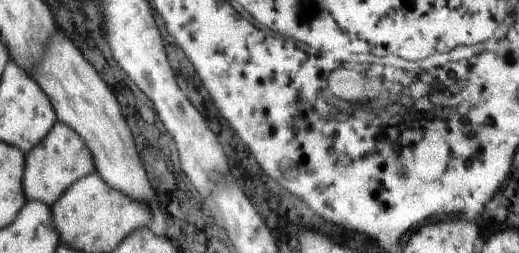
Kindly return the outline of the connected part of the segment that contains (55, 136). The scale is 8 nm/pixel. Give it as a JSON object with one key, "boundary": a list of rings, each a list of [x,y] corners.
{"boundary":[[[59,119],[53,124],[41,143],[37,143],[25,156],[24,193],[27,201],[43,202],[51,207],[67,191],[67,188],[79,178],[95,171],[95,162],[91,150],[83,138]]]}

